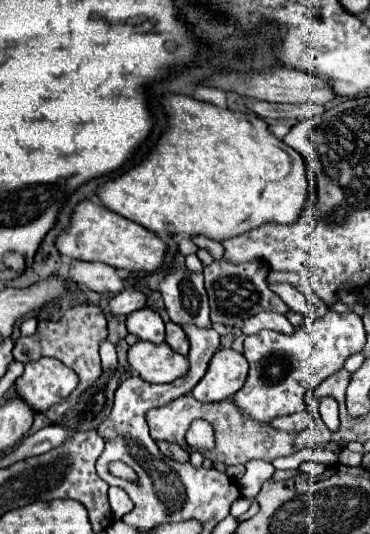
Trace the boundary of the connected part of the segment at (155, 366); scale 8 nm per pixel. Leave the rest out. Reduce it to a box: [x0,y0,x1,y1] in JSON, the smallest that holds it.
[127,340,185,384]

